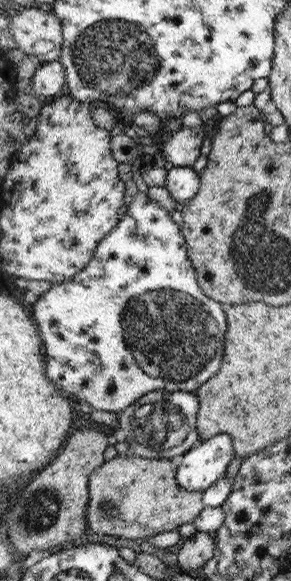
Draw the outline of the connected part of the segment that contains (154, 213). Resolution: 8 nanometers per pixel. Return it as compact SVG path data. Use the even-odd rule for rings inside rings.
M143 196L136 198L125 217L117 225L116 230L101 242L93 261L75 278L68 279L67 282L55 283L32 308L33 314L40 324L41 333L44 335L49 377L52 377L52 380L65 393L78 395L82 402L89 404L94 409L123 412L136 401L155 391L199 391L203 383L207 383L221 371L229 331L228 314L224 306L204 291L196 264L193 263L190 255L190 247L182 231L182 225L171 217L171 212L167 212L165 207L159 205L159 201L153 201Z

